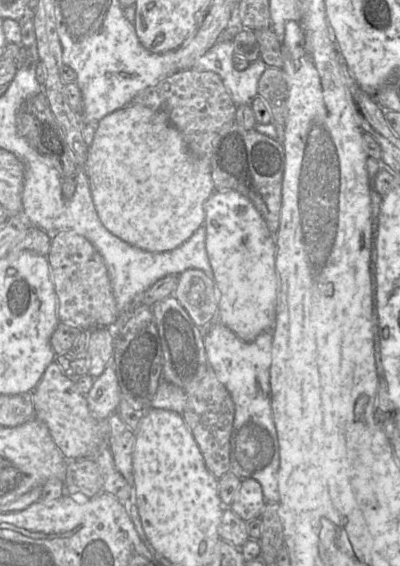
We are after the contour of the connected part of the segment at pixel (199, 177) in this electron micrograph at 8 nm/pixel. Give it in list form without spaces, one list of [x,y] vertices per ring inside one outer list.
[[[139,104],[102,118],[88,148],[85,171],[97,215],[113,235],[149,252],[170,251],[187,241],[205,221],[205,204],[213,194],[210,161],[195,156],[166,113]]]

